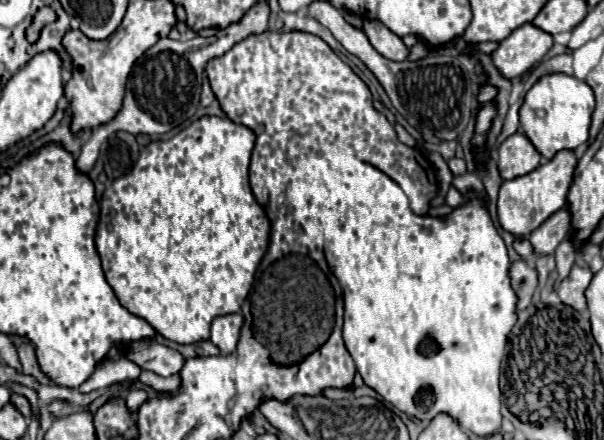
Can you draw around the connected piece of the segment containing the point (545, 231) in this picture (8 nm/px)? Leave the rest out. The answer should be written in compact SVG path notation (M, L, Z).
M562 208L558 210L556 214L552 214L546 222L542 222L528 238L534 246L534 250L540 254L540 256L546 256L546 254L554 254L556 246L566 238L568 230L570 230L570 212L568 208Z

